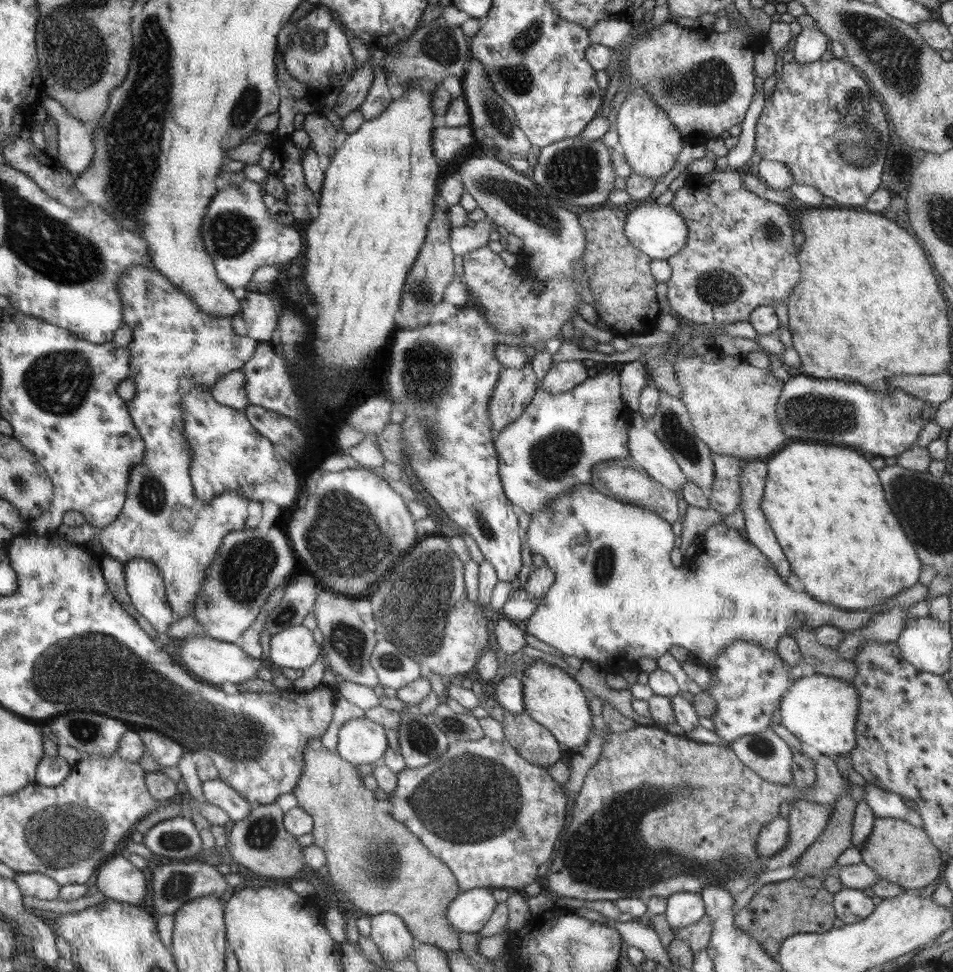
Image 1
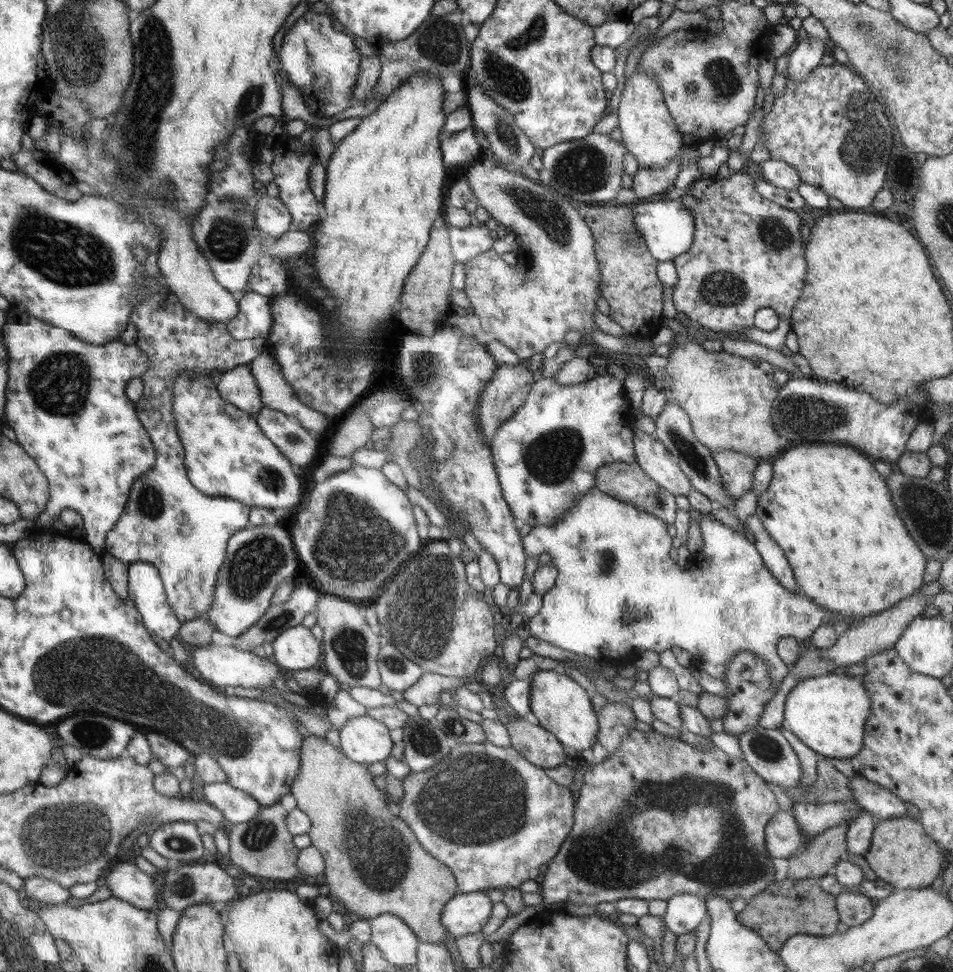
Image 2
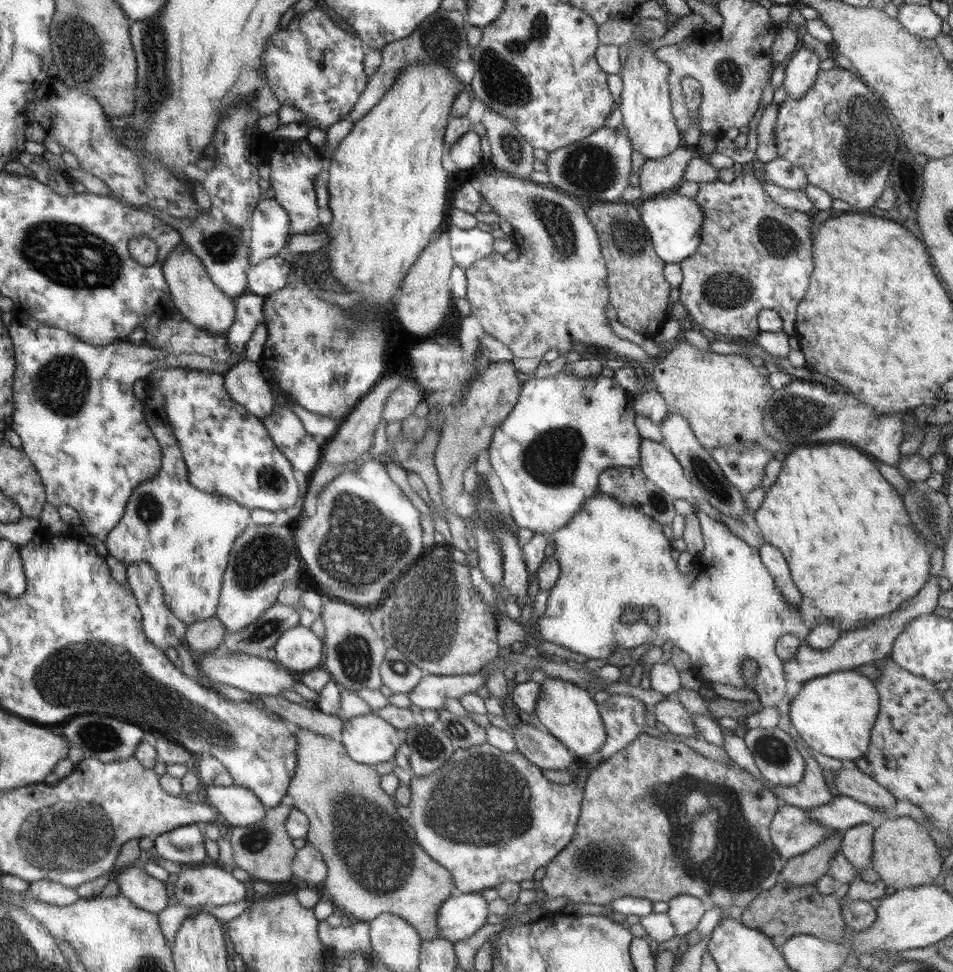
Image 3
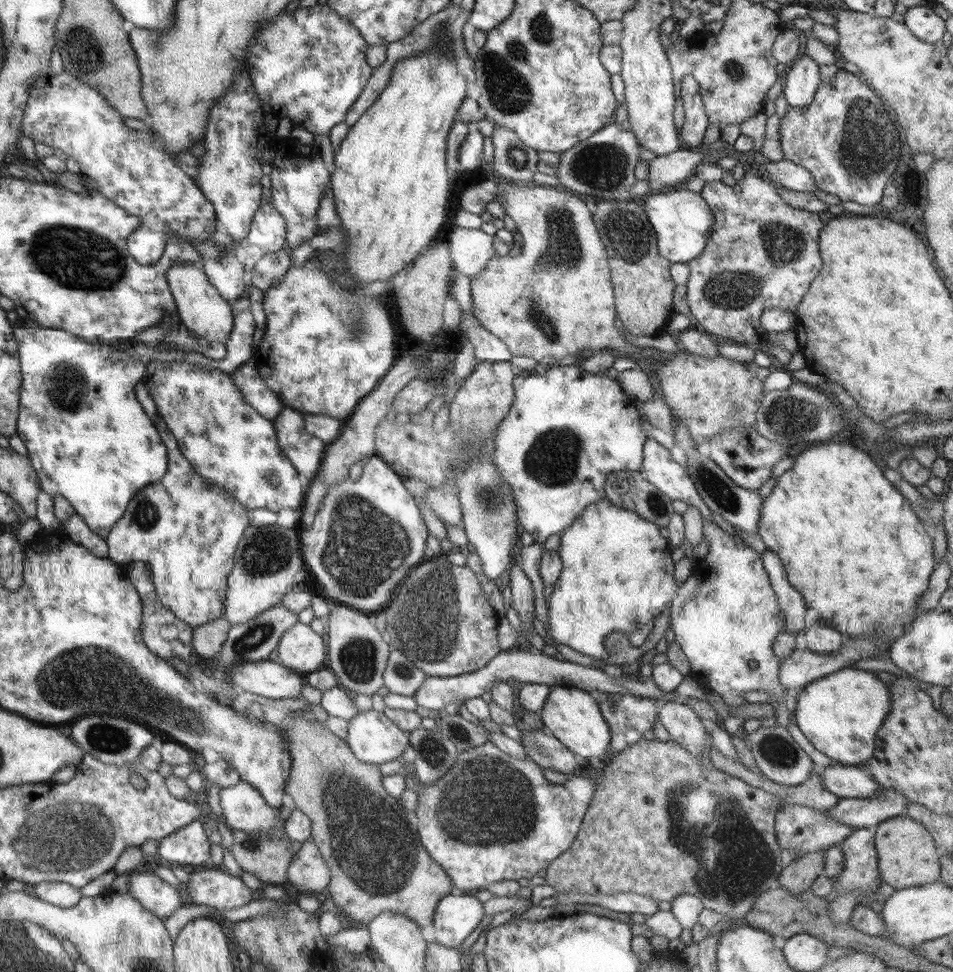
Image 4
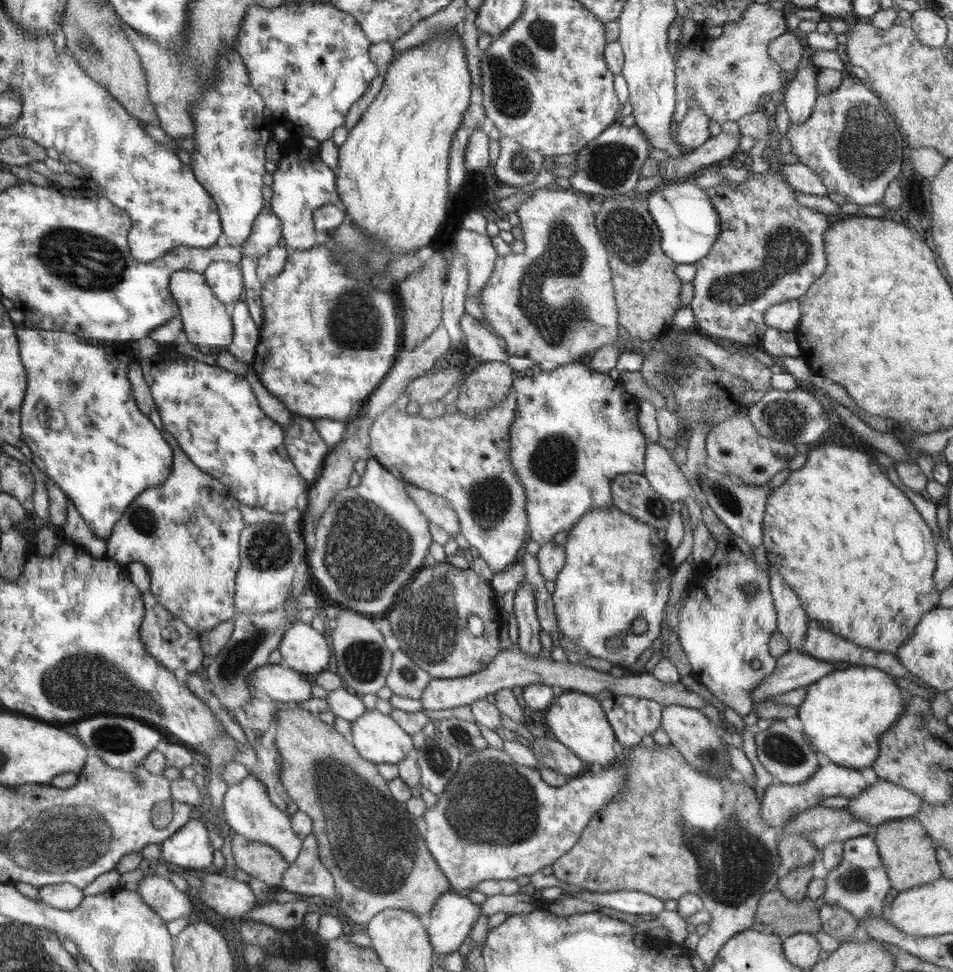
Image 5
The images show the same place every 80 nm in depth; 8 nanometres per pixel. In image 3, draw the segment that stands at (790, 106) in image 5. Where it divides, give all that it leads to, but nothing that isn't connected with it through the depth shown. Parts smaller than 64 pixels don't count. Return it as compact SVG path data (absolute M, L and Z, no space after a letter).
M805 45L795 50L789 59L783 86L788 97L799 99L816 84L821 61L818 54Z

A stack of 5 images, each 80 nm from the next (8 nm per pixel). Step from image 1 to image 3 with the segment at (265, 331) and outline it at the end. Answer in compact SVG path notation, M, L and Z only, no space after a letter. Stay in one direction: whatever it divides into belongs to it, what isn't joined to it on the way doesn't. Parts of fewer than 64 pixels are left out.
M245 293L236 298L236 328L232 337L233 355L229 363L216 363L210 358L196 354L180 354L178 357L164 355L158 348L134 345L128 340L98 346L82 341L74 333L53 328L37 321L23 311L16 310L10 324L10 335L16 350L17 367L14 378L13 426L22 440L23 451L33 461L44 481L48 502L55 507L66 504L78 512L87 533L104 542L108 534L121 522L129 498L140 483L153 479L162 470L163 451L160 441L146 424L145 408L132 394L132 384L156 369L187 367L196 371L225 373L234 364L244 361L246 342L252 338L258 326L265 324L264 297Z

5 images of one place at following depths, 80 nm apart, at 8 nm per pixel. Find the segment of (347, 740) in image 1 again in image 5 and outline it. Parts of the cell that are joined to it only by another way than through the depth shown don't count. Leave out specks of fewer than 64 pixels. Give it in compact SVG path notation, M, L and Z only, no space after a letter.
M366 711L351 722L352 738L357 751L373 764L396 764L414 748L408 733L386 713Z

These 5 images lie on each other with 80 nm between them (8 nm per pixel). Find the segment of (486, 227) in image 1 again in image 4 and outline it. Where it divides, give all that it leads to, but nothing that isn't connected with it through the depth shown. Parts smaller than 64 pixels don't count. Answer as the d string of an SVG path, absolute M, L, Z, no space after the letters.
M454 224L448 238L457 269L470 278L486 266L492 255L497 254L493 247L494 237L480 229L462 229Z

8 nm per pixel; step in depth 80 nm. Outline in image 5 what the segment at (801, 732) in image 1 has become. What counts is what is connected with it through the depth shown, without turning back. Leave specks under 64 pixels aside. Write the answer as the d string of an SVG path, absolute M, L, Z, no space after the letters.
M856 665L836 669L807 686L804 701L797 706L802 731L810 745L826 754L831 763L844 768L872 767L879 753L880 735L903 713L908 692L900 689L890 674L880 668Z

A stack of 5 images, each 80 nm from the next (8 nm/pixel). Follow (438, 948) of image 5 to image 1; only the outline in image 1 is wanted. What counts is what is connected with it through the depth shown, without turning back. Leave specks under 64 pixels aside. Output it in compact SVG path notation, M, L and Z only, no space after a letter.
M477 888L462 890L449 905L449 923L460 933L478 933L496 909L493 889Z

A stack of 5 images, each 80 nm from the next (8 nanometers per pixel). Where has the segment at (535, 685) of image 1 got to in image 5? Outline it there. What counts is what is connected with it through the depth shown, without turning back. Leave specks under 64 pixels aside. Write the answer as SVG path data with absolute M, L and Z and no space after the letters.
M576 691L561 692L555 695L555 699L545 711L546 724L556 736L556 740L577 754L586 765L596 763L605 768L616 766L618 761L617 740L595 696Z

